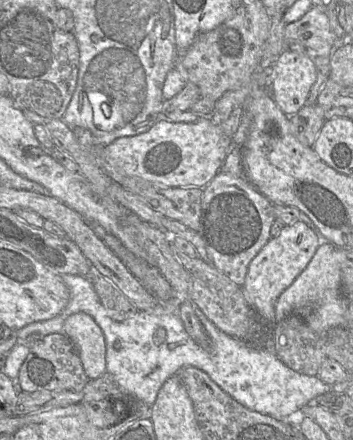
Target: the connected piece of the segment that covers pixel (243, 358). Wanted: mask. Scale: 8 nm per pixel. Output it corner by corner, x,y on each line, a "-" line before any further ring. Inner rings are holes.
61,275
63,282
69,289
70,298
63,311
54,318
33,322
17,330
19,341
26,340
32,334
42,336
62,333
67,317
74,313
84,312
93,317
103,331
106,342
106,373
111,375
118,387
123,391
137,397
149,406
156,400
157,394
164,382
171,376
187,366
196,367
206,372
209,377
226,393
248,409
267,414
282,420
292,420
298,417
301,410
316,396
330,390
330,386
323,382
319,376
308,376
298,373
286,366
272,350
254,349
240,343
219,330
198,308
194,311
212,341
209,349
197,345
186,332
179,316
180,302
175,294
167,301
160,302
155,308
146,311
138,311
136,315
124,321
115,321
107,313
95,291
92,279
81,275

